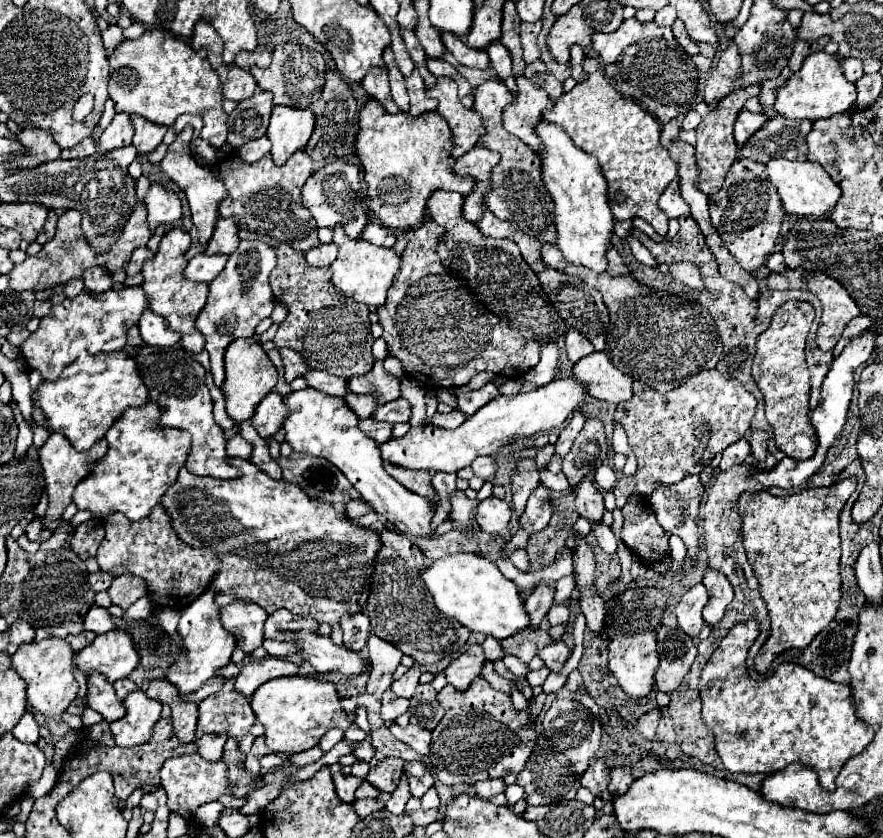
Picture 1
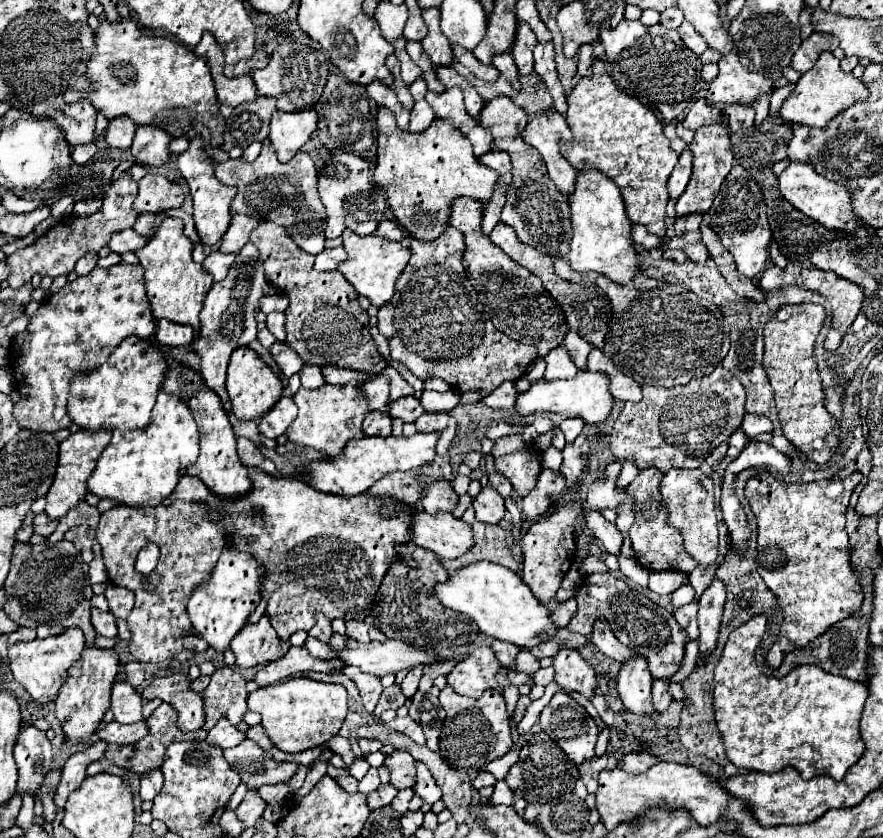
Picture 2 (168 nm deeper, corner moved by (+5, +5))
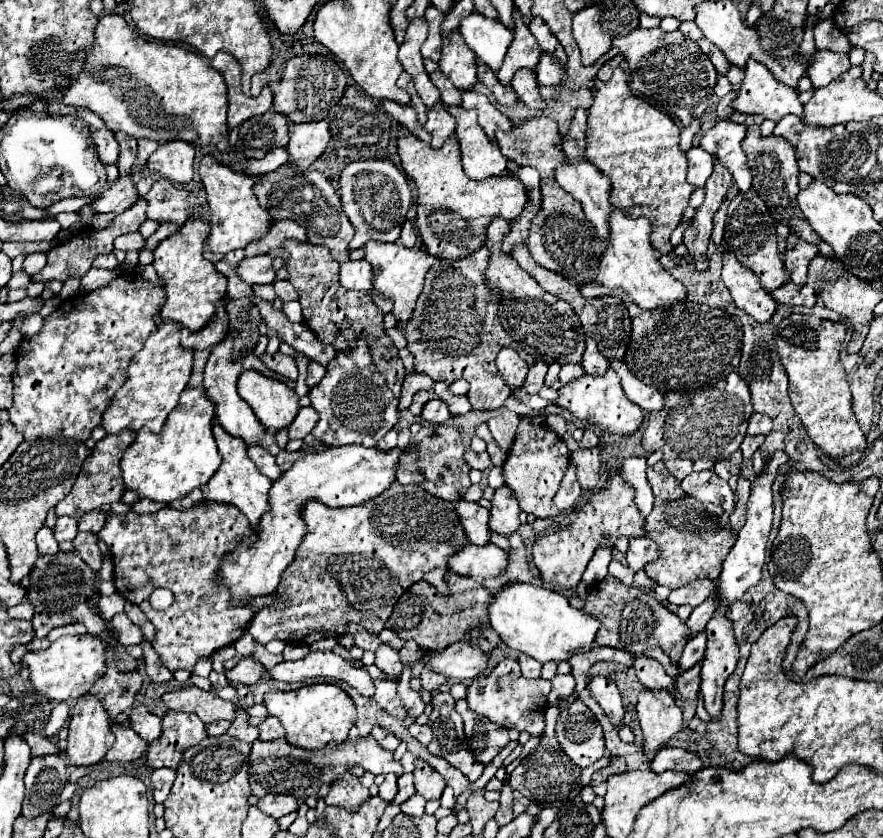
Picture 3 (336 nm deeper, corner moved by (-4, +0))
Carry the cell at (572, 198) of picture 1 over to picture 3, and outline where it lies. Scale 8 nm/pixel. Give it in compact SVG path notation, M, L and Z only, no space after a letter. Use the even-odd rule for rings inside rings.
M612 209L610 219L610 237L604 253L598 261L598 273L596 281L604 287L620 287L628 295L632 295L632 301L642 309L656 309L660 305L670 305L684 299L684 285L676 281L670 273L662 269L658 263L658 255L654 253L654 247L650 243L650 221L648 219L634 219L622 209Z

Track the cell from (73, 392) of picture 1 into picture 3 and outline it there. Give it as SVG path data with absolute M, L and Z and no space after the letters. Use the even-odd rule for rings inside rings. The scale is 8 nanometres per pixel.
M164 323L146 341L146 345L132 357L128 367L128 379L118 387L102 413L102 427L106 433L118 433L122 429L140 431L148 427L158 433L166 421L166 415L178 405L178 397L184 391L192 371L192 351L180 347L180 325Z

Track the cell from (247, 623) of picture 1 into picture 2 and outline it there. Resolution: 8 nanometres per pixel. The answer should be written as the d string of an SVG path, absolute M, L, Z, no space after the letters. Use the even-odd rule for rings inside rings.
M261 616L257 624L245 626L241 634L237 634L229 646L235 654L235 666L239 668L255 668L265 662L273 662L283 658L291 648L289 642L283 642L267 616Z

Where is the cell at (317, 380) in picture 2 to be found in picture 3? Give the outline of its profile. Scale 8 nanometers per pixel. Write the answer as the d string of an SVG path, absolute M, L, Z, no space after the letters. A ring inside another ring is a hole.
M312 361L312 363L308 365L308 381L306 381L306 383L308 383L308 389L312 389L318 381L322 381L324 375L326 375L326 369L324 369L322 365L318 365L318 363Z

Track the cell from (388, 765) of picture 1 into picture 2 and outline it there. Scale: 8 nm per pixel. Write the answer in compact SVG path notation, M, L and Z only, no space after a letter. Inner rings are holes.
M395 750L389 758L385 758L385 764L391 770L391 784L395 784L397 788L413 788L415 786L417 760L413 756L409 756L405 750Z

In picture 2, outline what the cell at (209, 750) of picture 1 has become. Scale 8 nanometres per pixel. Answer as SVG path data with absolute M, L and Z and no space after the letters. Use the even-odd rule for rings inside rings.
M221 718L221 720L215 724L215 728L209 730L207 740L209 740L211 744L221 746L221 748L233 748L233 746L237 746L239 742L245 740L245 734L243 734L237 726L233 726L227 718Z

